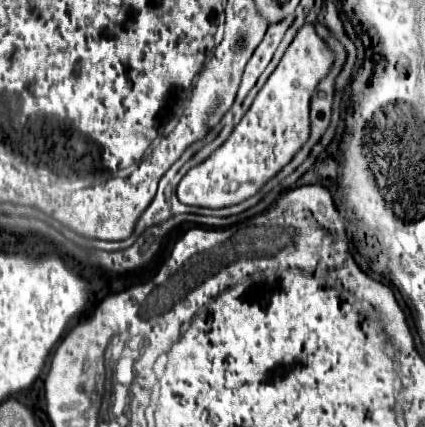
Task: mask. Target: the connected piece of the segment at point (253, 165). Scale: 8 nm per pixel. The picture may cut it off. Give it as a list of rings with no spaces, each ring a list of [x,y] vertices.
[[[305,24],[229,138],[207,160],[183,176],[177,188],[179,200],[191,206],[225,208],[253,196],[307,142],[309,100],[331,64],[333,52],[315,34],[315,28]]]

